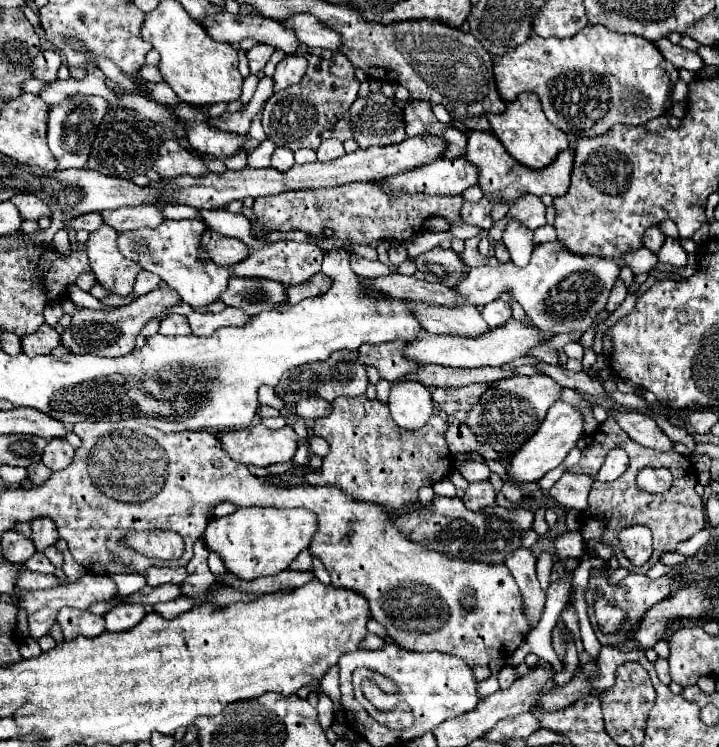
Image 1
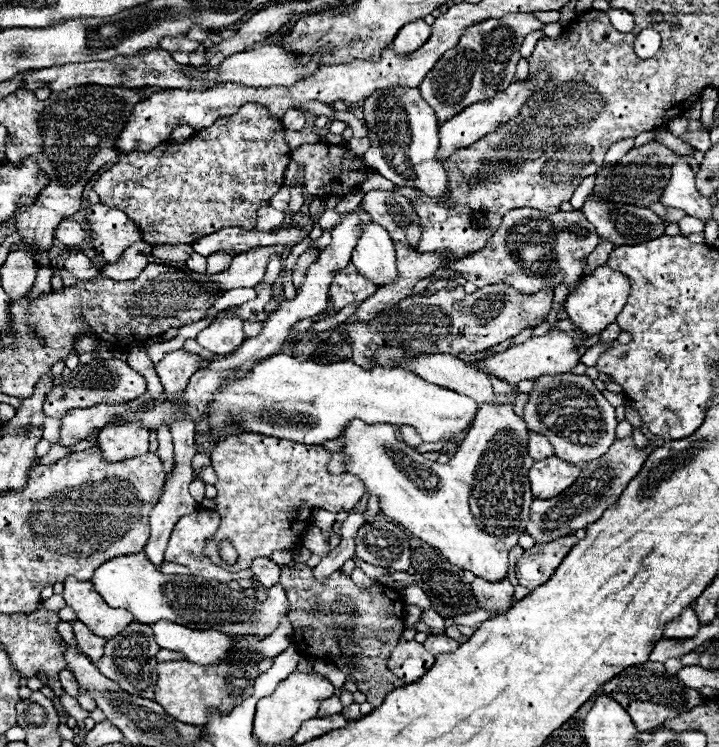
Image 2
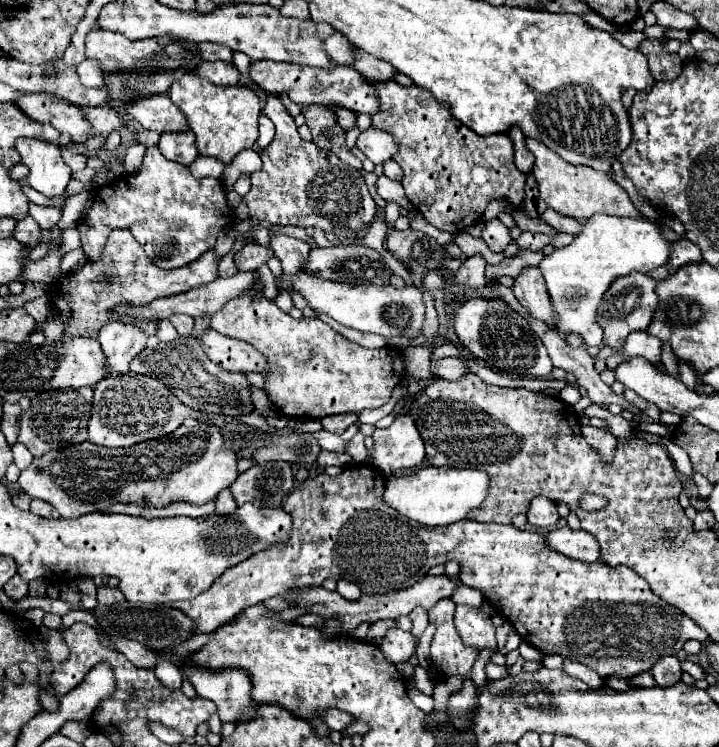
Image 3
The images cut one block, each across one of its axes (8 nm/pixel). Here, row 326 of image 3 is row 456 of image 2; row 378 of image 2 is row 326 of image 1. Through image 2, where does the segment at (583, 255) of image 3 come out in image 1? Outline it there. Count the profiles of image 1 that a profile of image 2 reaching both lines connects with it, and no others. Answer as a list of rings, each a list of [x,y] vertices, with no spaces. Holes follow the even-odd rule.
[[[552,240],[534,246],[532,260],[526,268],[518,268],[514,262],[502,262],[496,268],[470,268],[466,278],[452,286],[452,290],[456,292],[456,296],[462,296],[466,304],[478,308],[484,308],[488,302],[494,302],[502,292],[508,292],[540,330],[552,336],[576,332],[584,334],[592,326],[596,316],[606,310],[606,302],[618,274],[620,266],[616,262],[592,254],[572,254],[560,240]]]

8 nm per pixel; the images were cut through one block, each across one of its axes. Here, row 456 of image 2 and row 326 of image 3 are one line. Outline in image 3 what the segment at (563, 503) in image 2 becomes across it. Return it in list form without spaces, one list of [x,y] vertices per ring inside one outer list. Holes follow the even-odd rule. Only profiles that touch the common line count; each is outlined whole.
[[[630,272],[628,276],[620,276],[610,284],[608,292],[602,298],[602,304],[596,310],[596,322],[604,330],[604,344],[608,348],[622,350],[630,332],[648,328],[648,322],[652,320],[656,308],[656,292],[654,292],[656,284],[658,284],[656,280],[640,272]]]

